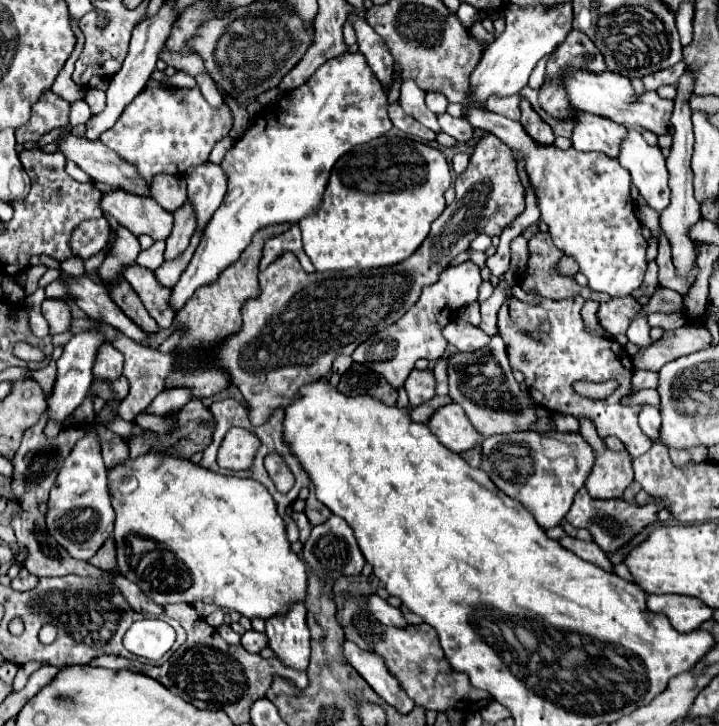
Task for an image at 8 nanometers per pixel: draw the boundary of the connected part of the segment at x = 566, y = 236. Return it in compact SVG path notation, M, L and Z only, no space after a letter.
M469 110L469 122L473 128L489 130L509 148L525 154L527 172L539 198L541 220L549 224L555 246L577 260L591 290L609 296L627 296L641 286L647 270L647 240L633 210L629 194L631 176L615 158L601 152L581 154L573 148L563 152L555 146L539 146L519 122L489 110Z

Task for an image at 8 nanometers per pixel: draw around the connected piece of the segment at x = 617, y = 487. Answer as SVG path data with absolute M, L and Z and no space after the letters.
M581 420L581 436L593 446L595 450L595 464L585 480L585 488L593 498L611 500L621 498L625 488L633 482L633 466L631 466L631 454L615 452L605 446L605 442L599 438L597 430L589 420Z

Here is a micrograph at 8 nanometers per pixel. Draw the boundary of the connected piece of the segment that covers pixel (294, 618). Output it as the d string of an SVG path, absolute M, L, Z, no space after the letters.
M293 604L285 616L273 616L265 622L269 648L285 666L295 670L307 670L309 666L311 638L309 638L305 614L307 610L303 604L297 604L297 606Z

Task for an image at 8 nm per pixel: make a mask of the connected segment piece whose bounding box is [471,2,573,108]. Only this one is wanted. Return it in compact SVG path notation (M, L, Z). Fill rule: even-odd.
M565 2L561 6L545 10L545 6L519 8L509 4L505 6L505 20L507 20L505 32L485 48L485 54L481 56L477 68L471 74L471 100L479 102L483 108L491 94L513 96L519 94L523 86L527 86L529 74L535 68L535 64L541 58L549 56L571 32L573 6L571 2Z

